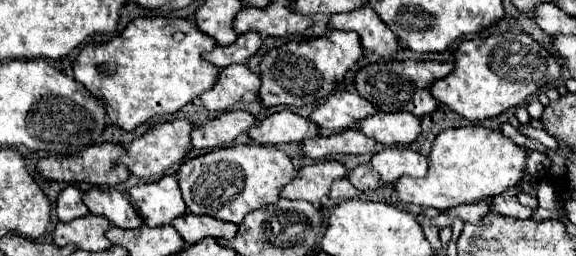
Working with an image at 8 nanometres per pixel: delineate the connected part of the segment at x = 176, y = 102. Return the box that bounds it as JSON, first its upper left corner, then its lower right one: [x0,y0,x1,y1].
[73,16,221,130]

